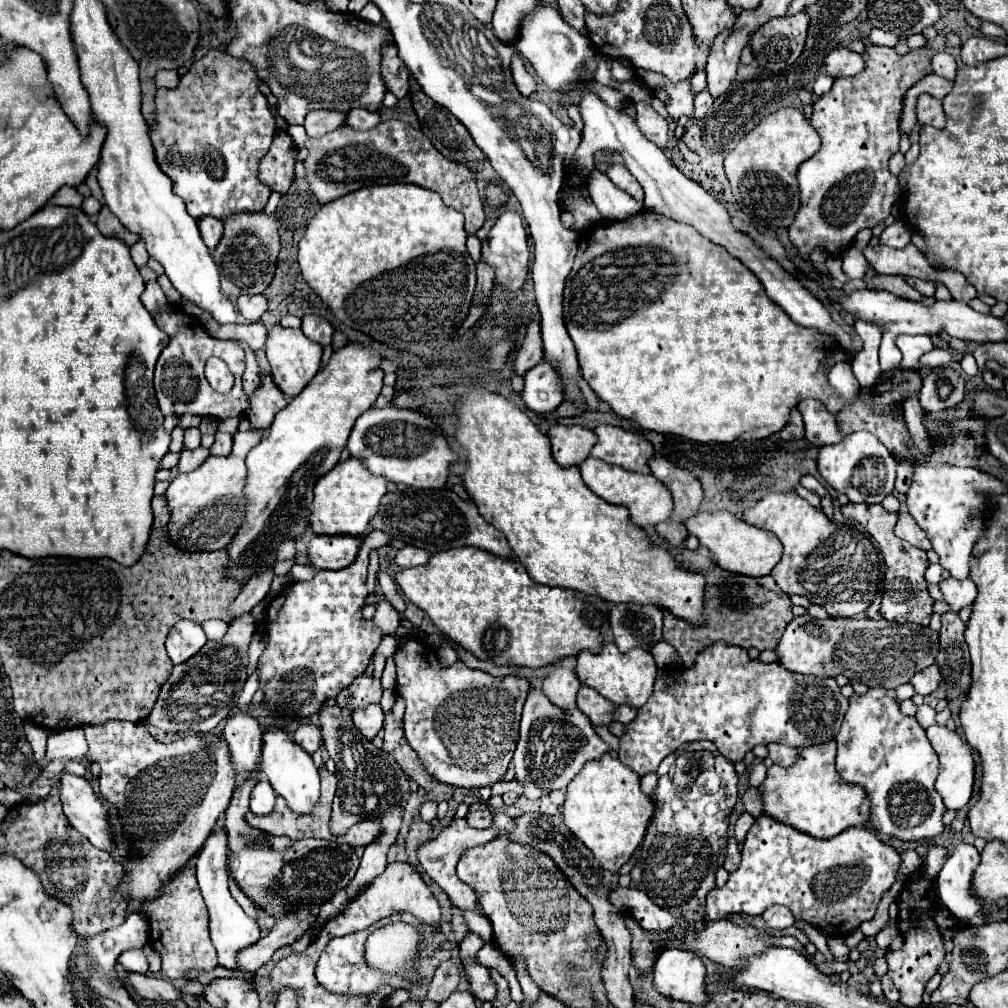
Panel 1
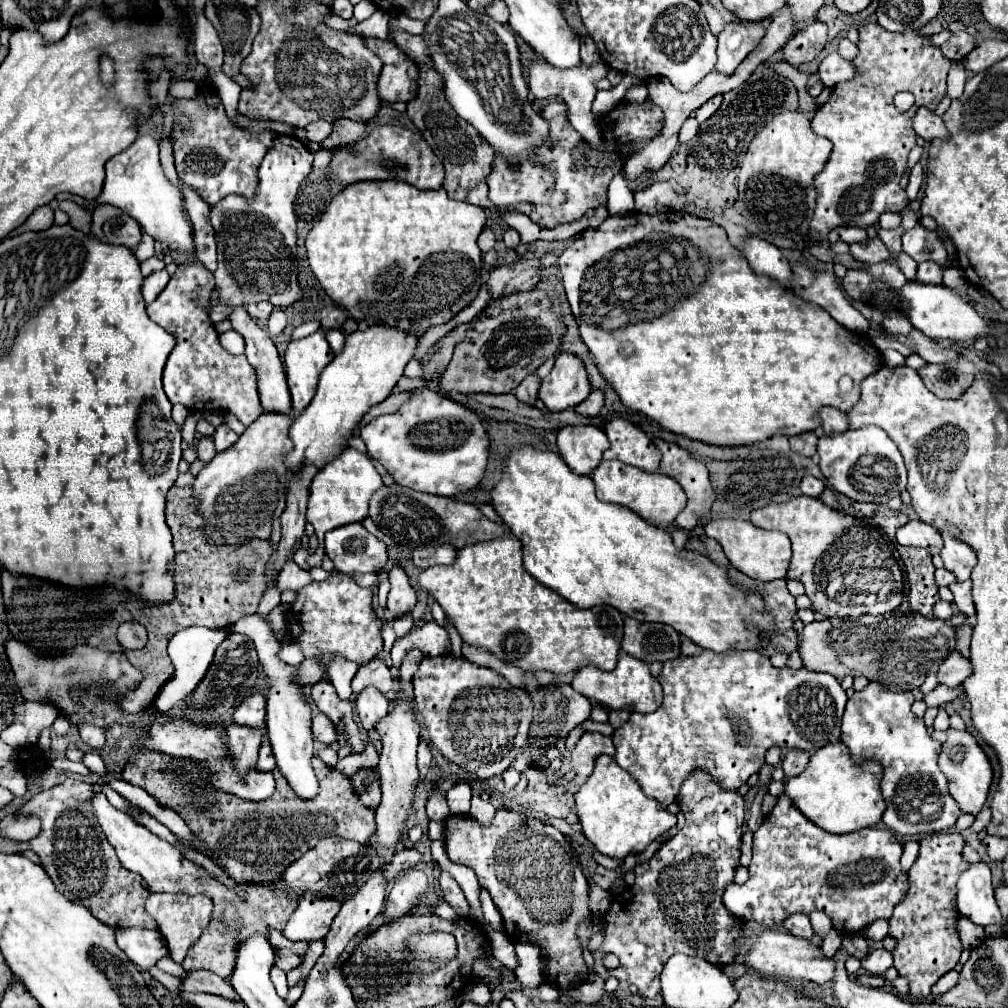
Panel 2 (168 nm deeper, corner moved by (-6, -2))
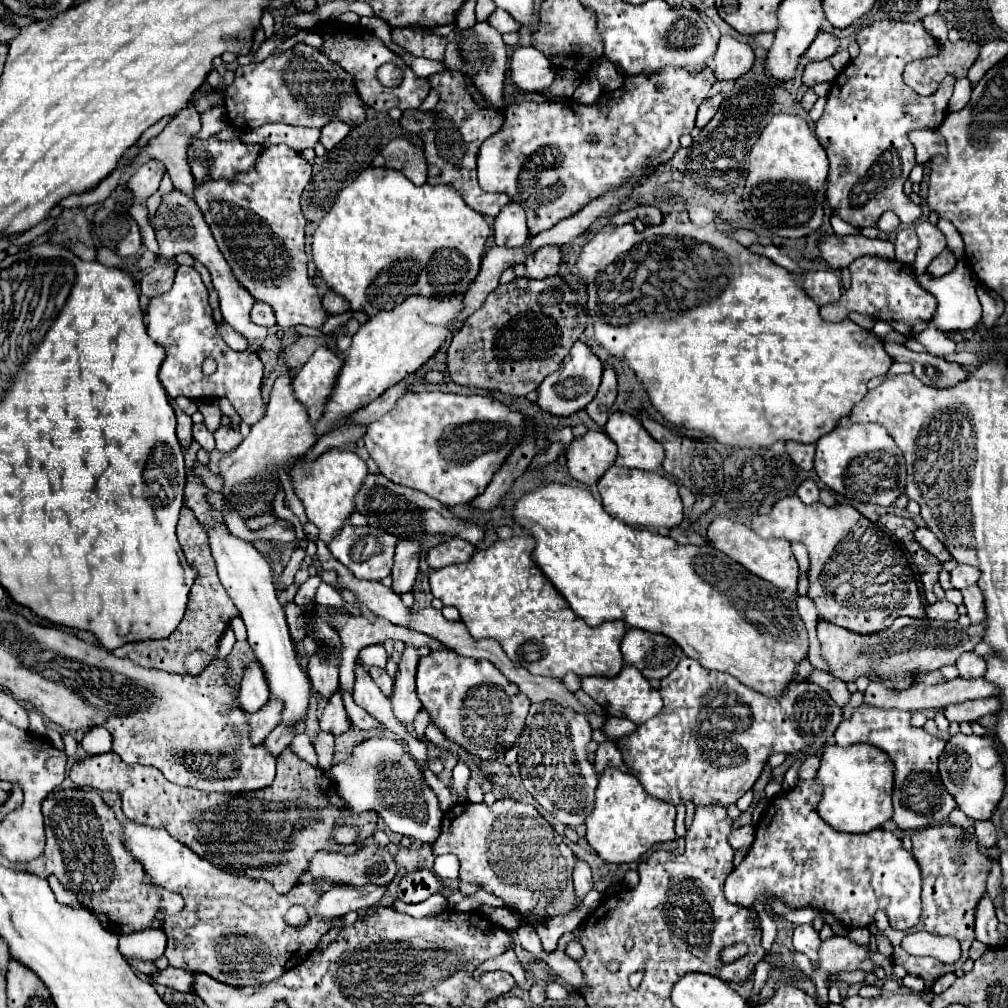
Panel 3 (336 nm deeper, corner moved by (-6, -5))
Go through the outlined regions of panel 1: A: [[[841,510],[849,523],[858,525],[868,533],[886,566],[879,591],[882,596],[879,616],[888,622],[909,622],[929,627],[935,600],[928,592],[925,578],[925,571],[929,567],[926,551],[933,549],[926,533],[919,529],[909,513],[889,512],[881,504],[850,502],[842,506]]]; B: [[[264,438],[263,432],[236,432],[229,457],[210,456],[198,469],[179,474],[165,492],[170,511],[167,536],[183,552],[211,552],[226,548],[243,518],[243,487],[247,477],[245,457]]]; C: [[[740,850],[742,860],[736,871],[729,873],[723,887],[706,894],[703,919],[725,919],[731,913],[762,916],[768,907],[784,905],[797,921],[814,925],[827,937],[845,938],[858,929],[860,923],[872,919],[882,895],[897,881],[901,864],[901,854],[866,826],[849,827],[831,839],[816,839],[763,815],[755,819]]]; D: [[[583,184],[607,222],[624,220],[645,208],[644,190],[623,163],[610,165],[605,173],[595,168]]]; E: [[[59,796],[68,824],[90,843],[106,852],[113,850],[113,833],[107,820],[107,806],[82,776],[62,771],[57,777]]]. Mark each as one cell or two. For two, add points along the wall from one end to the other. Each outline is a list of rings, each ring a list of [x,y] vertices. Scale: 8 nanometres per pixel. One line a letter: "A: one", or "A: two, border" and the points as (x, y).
A: two, border (899, 514), (893, 532), (898, 537), (925, 551)
B: one
C: one
D: two, border (605, 172), (619, 188), (642, 202)
E: one

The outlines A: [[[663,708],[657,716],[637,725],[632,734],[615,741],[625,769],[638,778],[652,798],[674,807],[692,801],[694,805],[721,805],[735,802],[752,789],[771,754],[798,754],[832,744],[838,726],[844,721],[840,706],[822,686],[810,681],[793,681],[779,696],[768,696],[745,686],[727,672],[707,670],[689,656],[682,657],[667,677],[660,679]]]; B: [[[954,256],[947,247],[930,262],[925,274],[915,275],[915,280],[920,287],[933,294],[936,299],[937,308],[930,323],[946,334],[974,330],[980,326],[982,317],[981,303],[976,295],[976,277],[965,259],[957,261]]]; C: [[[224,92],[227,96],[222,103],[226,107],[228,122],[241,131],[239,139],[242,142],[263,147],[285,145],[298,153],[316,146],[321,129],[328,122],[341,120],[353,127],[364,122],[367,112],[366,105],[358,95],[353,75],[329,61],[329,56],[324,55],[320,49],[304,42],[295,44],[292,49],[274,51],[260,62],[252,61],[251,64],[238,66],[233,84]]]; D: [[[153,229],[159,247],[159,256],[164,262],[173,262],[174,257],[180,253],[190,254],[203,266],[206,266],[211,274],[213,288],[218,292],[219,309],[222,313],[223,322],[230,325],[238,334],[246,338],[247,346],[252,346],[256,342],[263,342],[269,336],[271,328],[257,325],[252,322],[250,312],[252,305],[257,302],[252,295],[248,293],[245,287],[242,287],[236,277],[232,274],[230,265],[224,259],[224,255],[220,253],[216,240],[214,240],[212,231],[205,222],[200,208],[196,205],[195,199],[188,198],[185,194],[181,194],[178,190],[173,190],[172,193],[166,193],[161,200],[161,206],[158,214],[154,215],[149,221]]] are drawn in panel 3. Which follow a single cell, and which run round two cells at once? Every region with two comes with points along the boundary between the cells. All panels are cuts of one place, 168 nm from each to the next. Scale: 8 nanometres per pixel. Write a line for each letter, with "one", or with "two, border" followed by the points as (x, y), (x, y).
A: one
B: two, border (957, 261), (955, 266), (944, 275), (933, 277), (926, 273)
C: two, border (320, 129), (313, 126), (268, 122), (258, 127), (241, 131)
D: one

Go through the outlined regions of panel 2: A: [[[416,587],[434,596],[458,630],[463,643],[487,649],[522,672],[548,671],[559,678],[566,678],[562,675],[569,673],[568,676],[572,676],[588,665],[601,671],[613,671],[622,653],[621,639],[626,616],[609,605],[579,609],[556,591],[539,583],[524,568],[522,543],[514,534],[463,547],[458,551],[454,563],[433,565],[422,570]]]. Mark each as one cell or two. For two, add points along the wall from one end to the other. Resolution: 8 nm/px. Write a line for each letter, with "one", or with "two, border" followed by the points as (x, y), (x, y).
A: one

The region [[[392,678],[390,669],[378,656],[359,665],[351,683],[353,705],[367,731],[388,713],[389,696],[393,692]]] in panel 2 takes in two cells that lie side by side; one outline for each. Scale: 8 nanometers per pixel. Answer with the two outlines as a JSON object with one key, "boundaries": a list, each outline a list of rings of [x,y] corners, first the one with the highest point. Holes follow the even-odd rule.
{"boundaries":[[[[378,656],[369,659],[367,663],[359,665],[358,671],[351,683],[354,697],[359,696],[359,693],[368,686],[376,687],[383,694],[392,695],[393,683],[392,675],[386,663]]],[[[373,686],[363,689],[354,697],[353,705],[364,729],[370,731],[388,713],[390,697]]]]}

